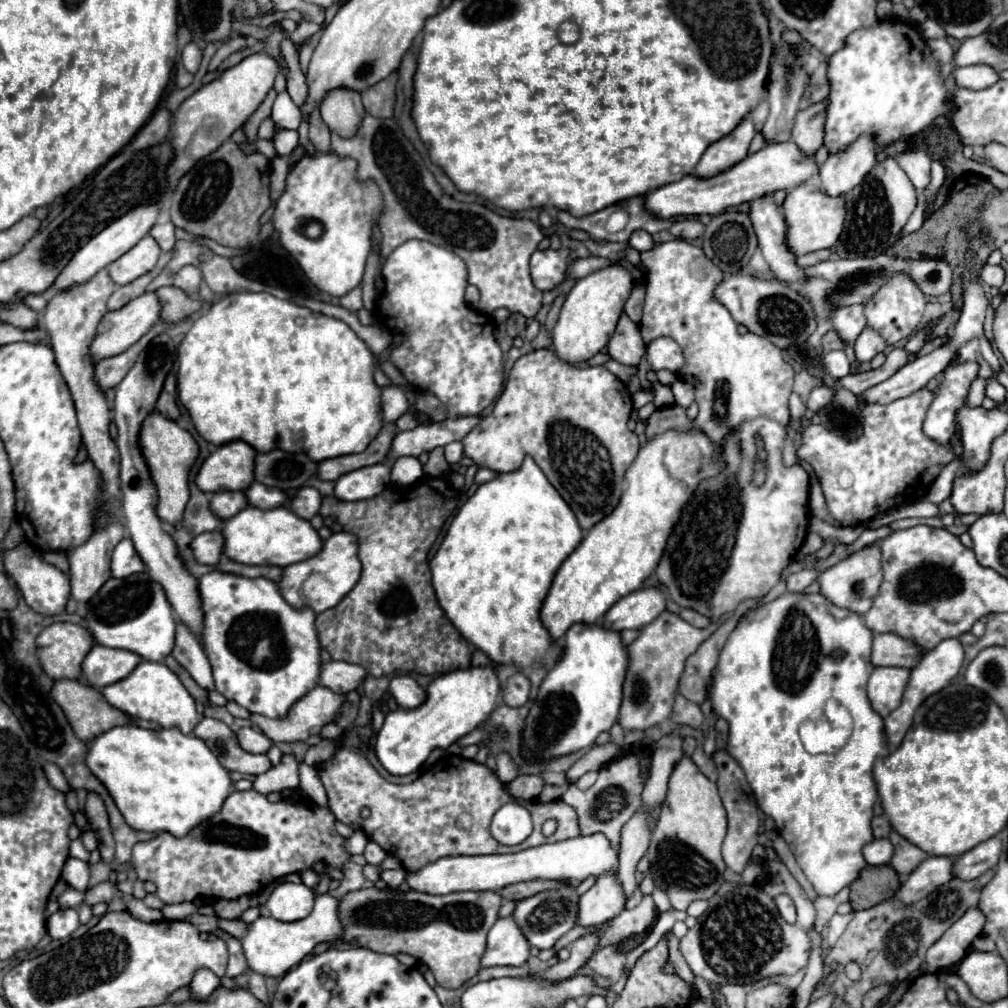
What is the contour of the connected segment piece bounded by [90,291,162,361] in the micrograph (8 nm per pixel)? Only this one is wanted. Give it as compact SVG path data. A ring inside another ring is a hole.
M146 291L144 295L132 299L128 305L124 305L122 309L106 313L104 319L98 325L96 339L90 345L90 357L94 361L100 361L100 359L106 359L106 357L124 353L130 345L134 345L142 335L148 333L148 329L160 319L160 311L162 311L162 305L160 305L156 293L154 291Z

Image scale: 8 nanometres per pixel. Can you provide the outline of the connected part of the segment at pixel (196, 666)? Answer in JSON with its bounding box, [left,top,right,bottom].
[172,623,214,691]

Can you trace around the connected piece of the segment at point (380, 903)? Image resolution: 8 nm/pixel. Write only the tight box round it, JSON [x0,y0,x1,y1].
[338,887,502,989]

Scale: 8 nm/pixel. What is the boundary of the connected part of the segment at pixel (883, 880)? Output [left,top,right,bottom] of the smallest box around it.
[850,867,900,911]

